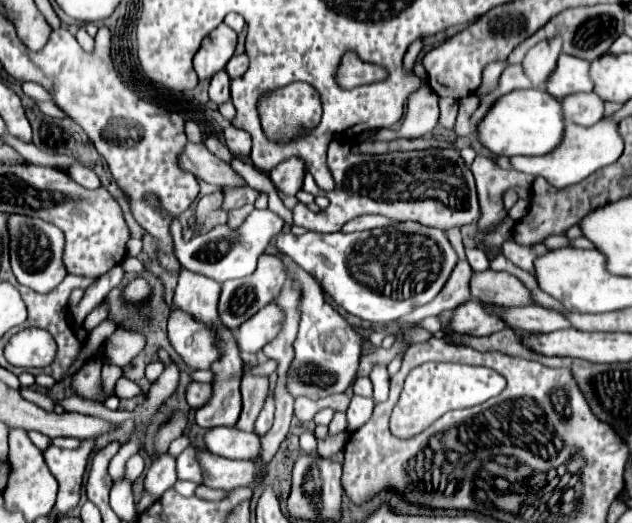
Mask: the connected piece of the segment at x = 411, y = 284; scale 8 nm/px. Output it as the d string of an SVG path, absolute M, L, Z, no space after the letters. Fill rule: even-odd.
M397 222L385 228L351 234L305 232L303 236L295 236L291 232L281 232L275 244L303 270L313 274L323 286L323 292L343 310L373 326L397 322L415 306L431 302L457 264L457 254L445 232L415 222Z

